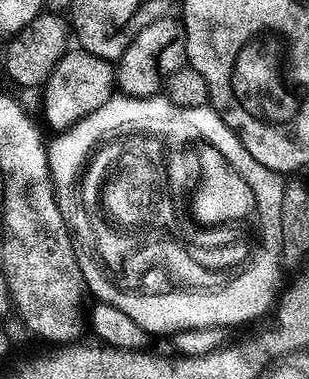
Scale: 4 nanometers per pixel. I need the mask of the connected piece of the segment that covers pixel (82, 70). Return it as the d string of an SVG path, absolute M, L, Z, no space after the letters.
M82 49L68 50L42 88L43 115L47 118L48 125L56 127L54 130L60 133L99 105L104 105L116 87L115 67L108 60Z

